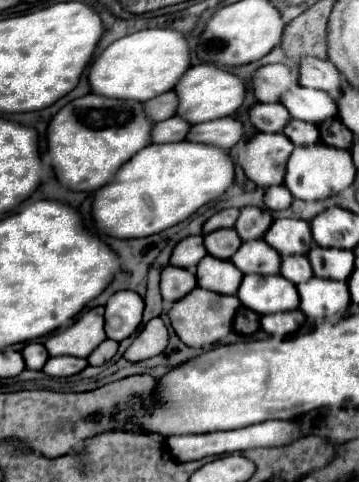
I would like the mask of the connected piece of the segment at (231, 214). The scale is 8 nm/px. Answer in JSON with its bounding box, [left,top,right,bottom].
[203,208,239,236]

